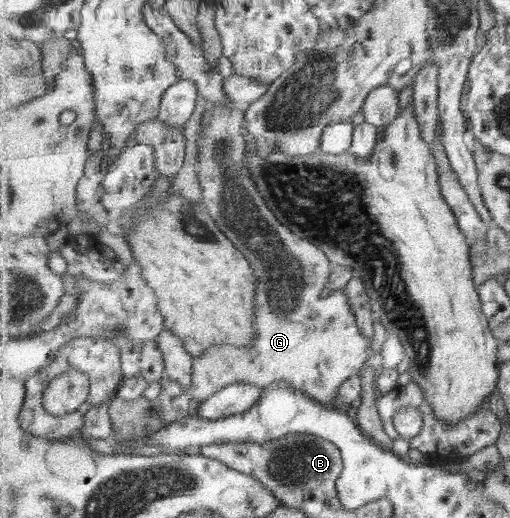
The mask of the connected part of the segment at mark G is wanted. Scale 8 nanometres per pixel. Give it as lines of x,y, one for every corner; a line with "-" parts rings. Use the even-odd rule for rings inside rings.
235,102
212,104
216,106
210,117
209,125
202,126
201,136
197,141
199,164
198,178
203,198
200,203
208,208
217,223
217,228
235,243
235,246
254,265
258,277
257,314
254,329
256,342
253,347
215,346
209,348
207,355
195,360
192,398
204,402
215,396
219,390
234,383
259,385
261,389
275,383
291,383
297,391
302,391
319,404
334,407
339,390
343,384
364,369
365,362
371,357
371,340
359,328
350,298
343,289
329,288
331,262
327,254
317,248
310,240
295,236
287,226
283,226
275,214
269,210
259,188
255,185
247,158
247,133
241,129
241,120
245,118
246,108

